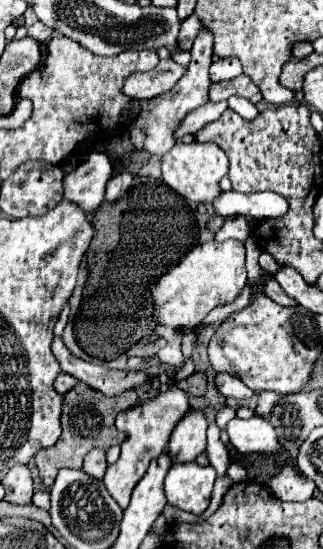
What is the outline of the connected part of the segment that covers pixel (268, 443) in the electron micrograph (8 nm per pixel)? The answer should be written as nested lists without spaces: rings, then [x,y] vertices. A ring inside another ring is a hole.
[[[258,416],[250,420],[234,418],[228,424],[228,436],[234,448],[242,454],[272,454],[280,444],[276,444],[276,432],[272,432],[272,424]]]

